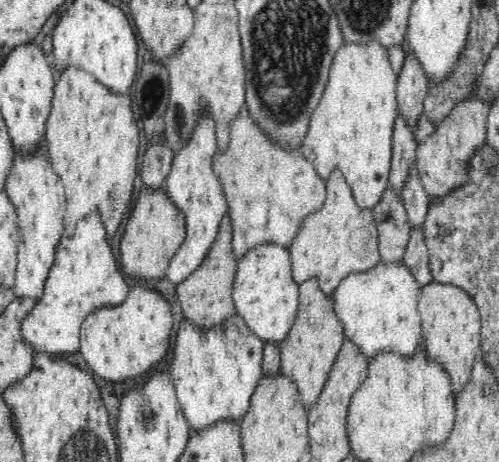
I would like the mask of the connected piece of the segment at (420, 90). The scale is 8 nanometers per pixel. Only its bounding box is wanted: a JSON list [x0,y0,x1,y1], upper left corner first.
[396,47,429,132]

